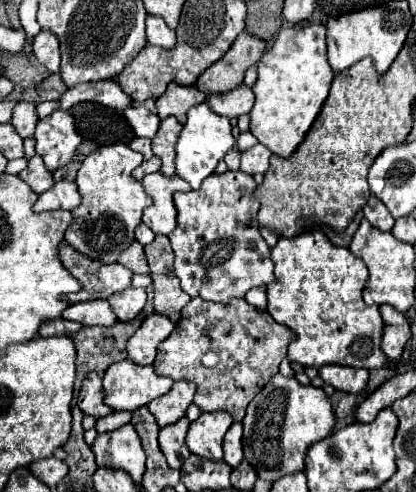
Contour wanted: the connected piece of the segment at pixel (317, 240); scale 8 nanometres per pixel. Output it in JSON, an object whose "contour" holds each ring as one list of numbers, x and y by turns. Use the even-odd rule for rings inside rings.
{"contour":[[321,231,281,237,271,249,275,281,267,285,267,313,293,333,289,359,303,367,327,363,379,369,387,357,379,349,383,321,379,307,365,305,361,291,367,283,367,267,347,247,335,247]]}

